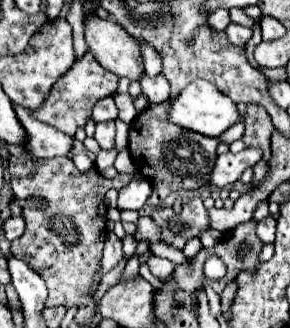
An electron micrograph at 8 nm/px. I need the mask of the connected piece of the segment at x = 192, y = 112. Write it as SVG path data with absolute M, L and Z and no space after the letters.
M194 80L178 96L168 100L168 120L172 124L178 124L180 128L194 130L194 132L200 132L204 136L214 136L216 138L228 126L242 120L242 116L238 114L236 104L232 104L222 92L218 92L218 88L214 88L214 84L210 84L206 80Z

